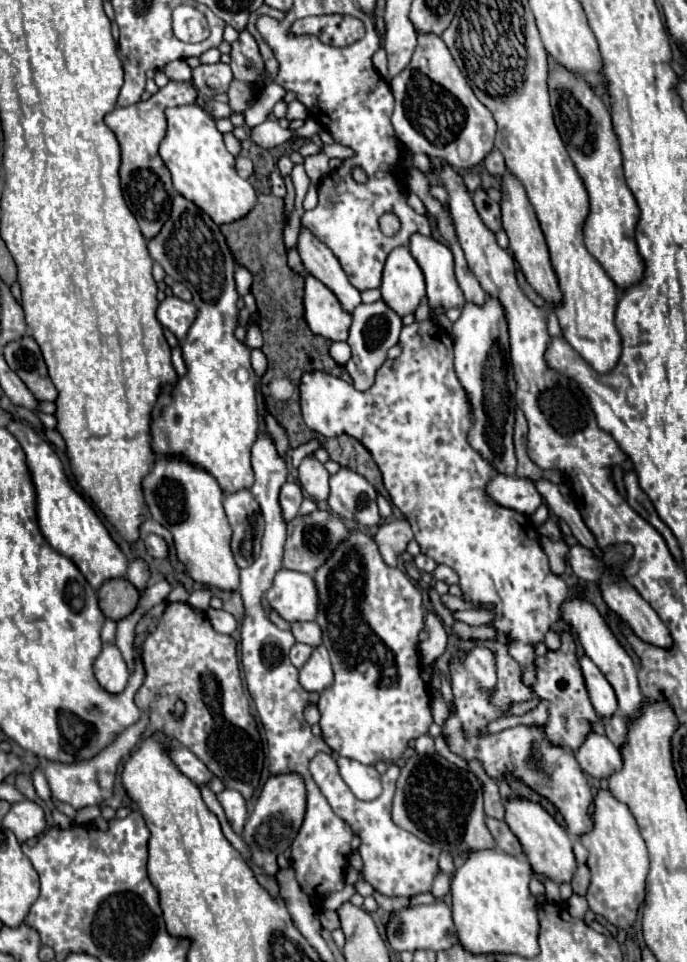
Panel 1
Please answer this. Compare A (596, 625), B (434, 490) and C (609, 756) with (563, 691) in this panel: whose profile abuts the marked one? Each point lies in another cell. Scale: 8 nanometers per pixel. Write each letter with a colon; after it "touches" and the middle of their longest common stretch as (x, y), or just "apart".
A: touches (574, 637)
B: touches (536, 671)
C: touches (582, 740)

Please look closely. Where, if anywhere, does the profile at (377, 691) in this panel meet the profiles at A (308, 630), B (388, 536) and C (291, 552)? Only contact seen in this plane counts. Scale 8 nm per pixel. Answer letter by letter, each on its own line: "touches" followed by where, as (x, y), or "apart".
A: touches (320, 629)
B: touches (381, 555)
C: touches (333, 552)

